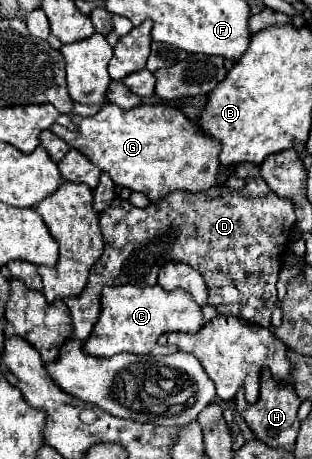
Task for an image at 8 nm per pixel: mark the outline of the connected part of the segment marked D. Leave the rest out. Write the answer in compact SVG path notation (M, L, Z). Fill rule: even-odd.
M263 177L247 179L247 185L239 191L231 191L225 185L211 187L211 191L201 193L189 193L189 191L175 191L167 195L161 201L149 203L145 209L133 207L125 199L115 199L111 207L107 207L101 213L101 231L105 239L105 253L103 257L93 265L89 285L83 289L79 297L65 299L65 305L71 311L73 319L73 339L85 341L95 323L99 321L99 309L101 309L101 289L107 285L137 285L137 287L149 287L157 283L159 269L163 263L179 261L195 267L207 287L209 287L209 305L213 305L219 315L233 315L247 319L255 325L269 327L271 325L271 313L277 305L277 277L281 271L281 257L283 249L287 245L289 233L295 227L295 211L293 203L287 199L277 197L271 187L265 183Z

